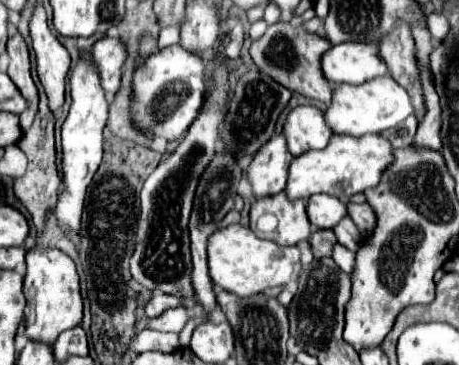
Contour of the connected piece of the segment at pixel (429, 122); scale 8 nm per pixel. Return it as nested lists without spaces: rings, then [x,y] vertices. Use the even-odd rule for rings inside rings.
[[[420,67],[420,77],[422,77],[422,87],[424,87],[424,99],[426,99],[426,115],[424,115],[422,123],[418,125],[414,145],[440,151],[442,149],[442,141],[440,141],[440,125],[442,125],[440,101],[438,101],[438,95],[434,91],[434,85],[432,85],[428,73],[422,67]]]

